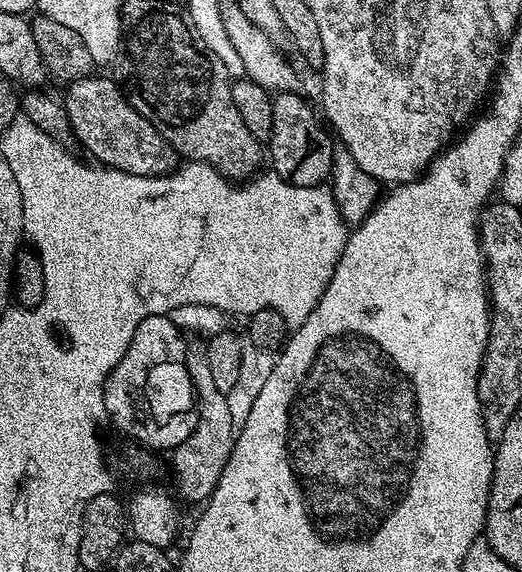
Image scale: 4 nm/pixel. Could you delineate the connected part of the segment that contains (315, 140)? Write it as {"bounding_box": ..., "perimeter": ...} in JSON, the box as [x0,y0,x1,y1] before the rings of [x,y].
{"bounding_box":[269,92,336,186],"perimeter":[[[299,92],[276,93],[272,97],[272,108],[273,128],[269,141],[270,169],[277,176],[281,176],[281,180],[294,186],[324,185],[331,176],[336,143],[328,127],[321,121],[317,110],[315,115],[314,108],[299,95]]]}

